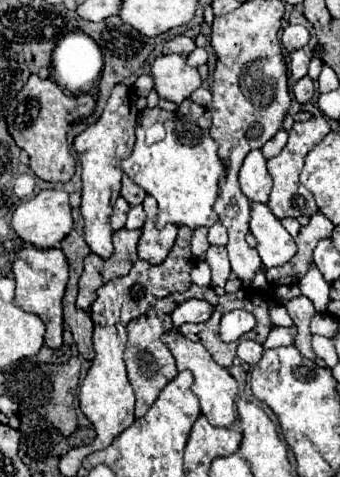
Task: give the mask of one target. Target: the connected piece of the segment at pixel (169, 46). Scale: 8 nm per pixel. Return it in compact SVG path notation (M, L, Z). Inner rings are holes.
M177 36L177 38L169 40L169 42L165 42L165 46L163 46L163 54L173 54L173 52L177 52L177 54L181 54L183 58L185 58L189 52L193 52L193 50L195 50L195 42L193 42L191 38L187 38L187 36Z

